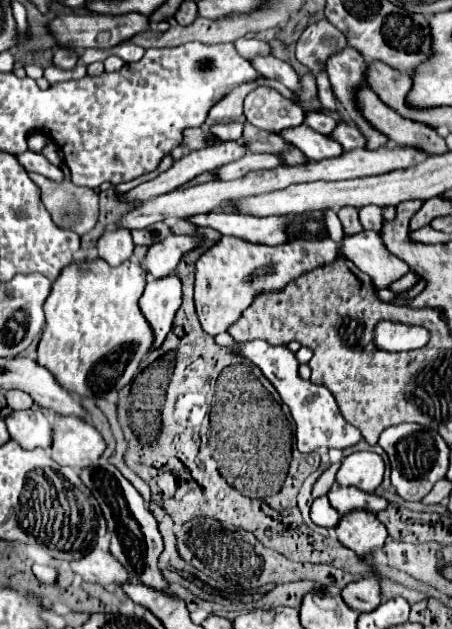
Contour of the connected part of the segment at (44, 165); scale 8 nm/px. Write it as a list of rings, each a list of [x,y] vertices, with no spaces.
[[[26,151],[26,153],[20,153],[16,157],[20,161],[20,165],[26,169],[26,171],[34,171],[34,173],[40,173],[52,181],[62,181],[64,175],[60,171],[60,167],[52,165],[44,155],[38,155],[38,153],[32,153],[32,151]]]

